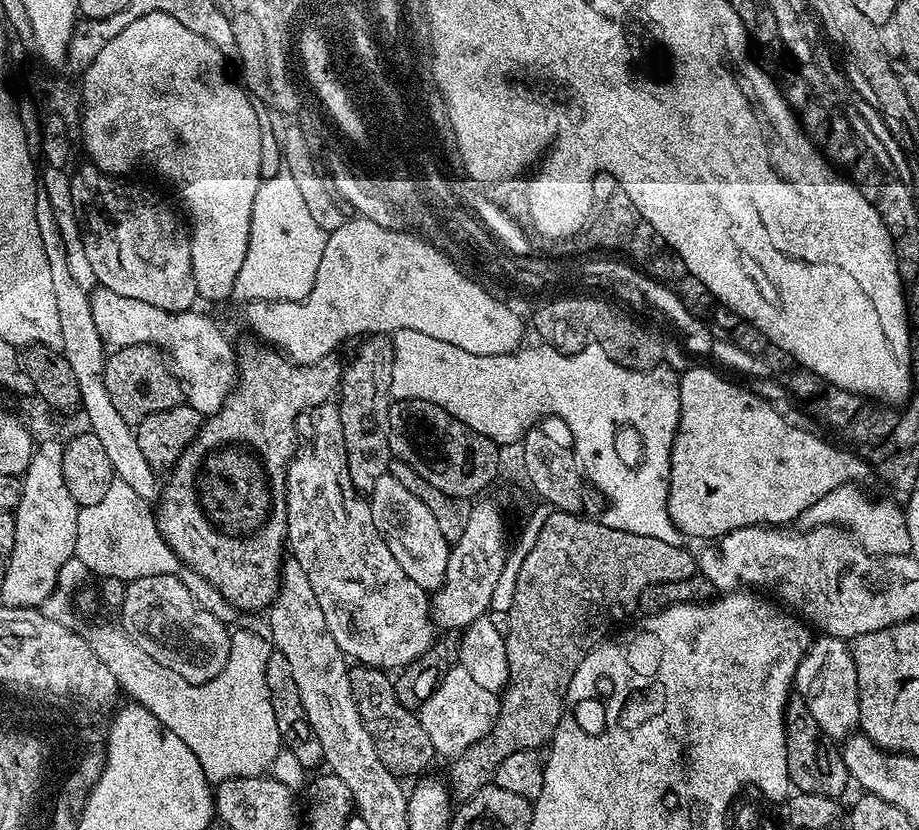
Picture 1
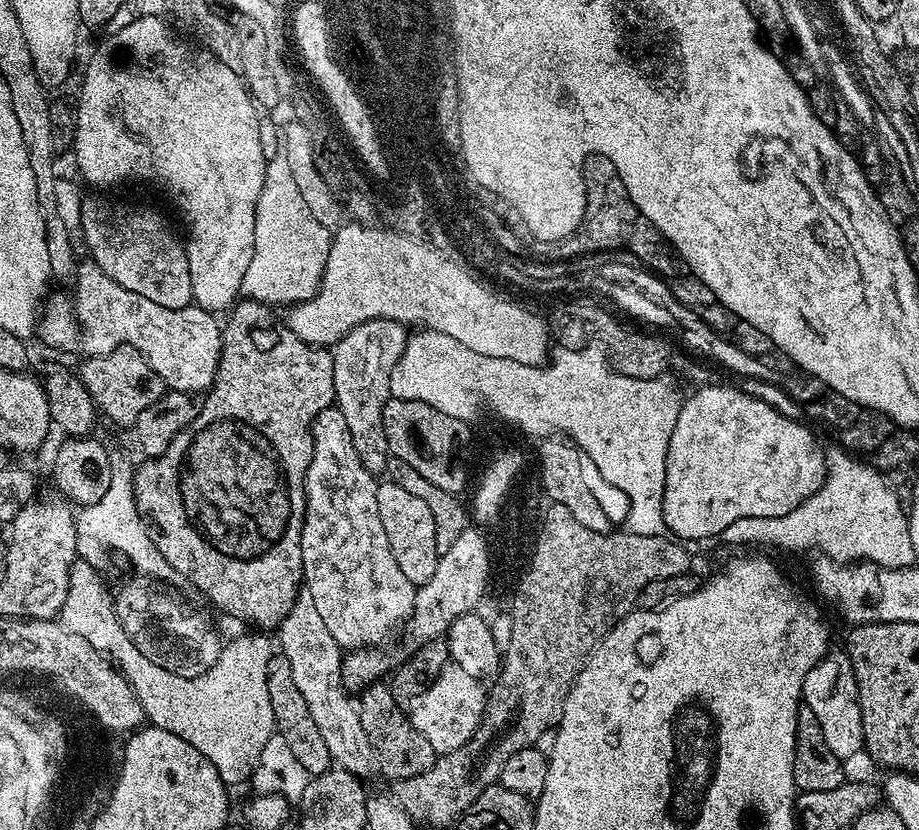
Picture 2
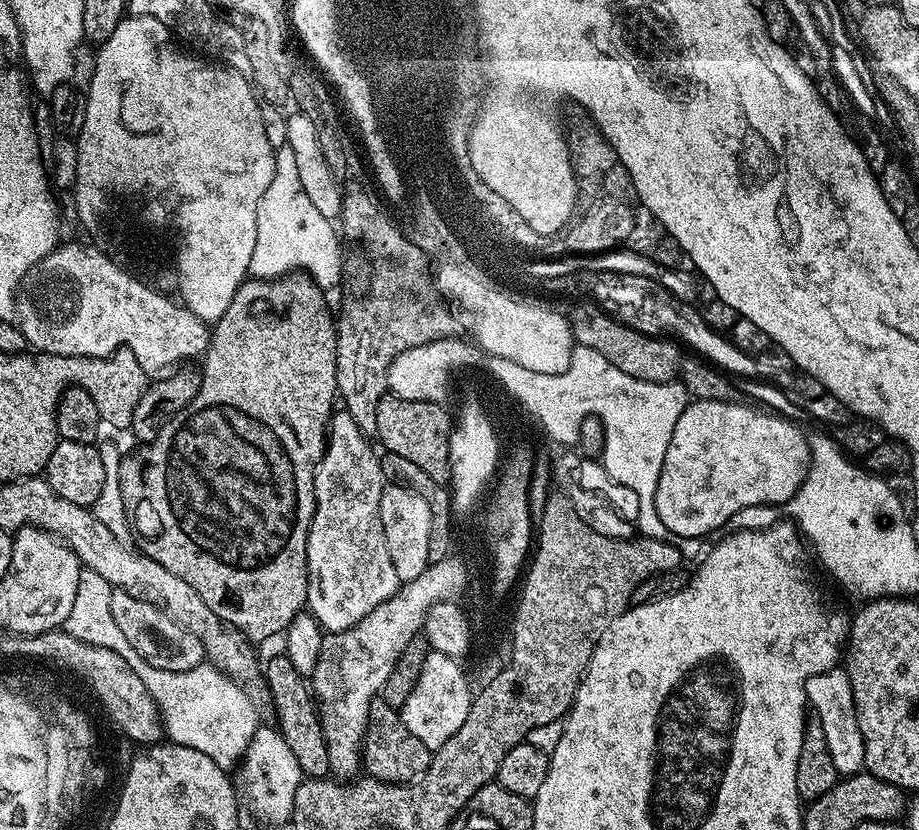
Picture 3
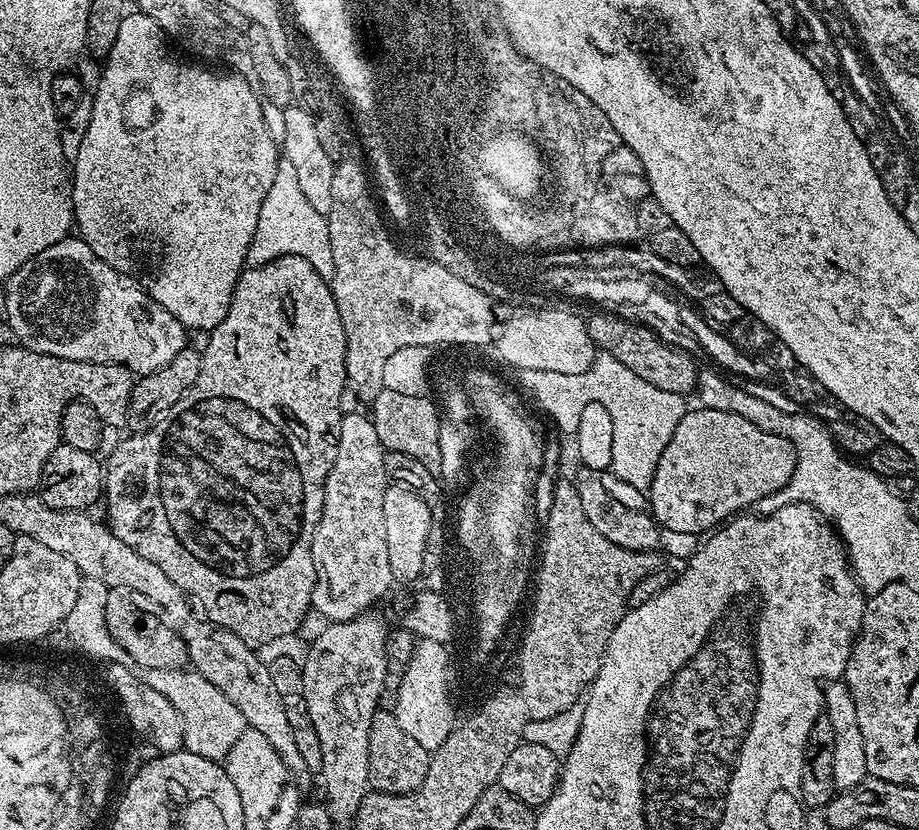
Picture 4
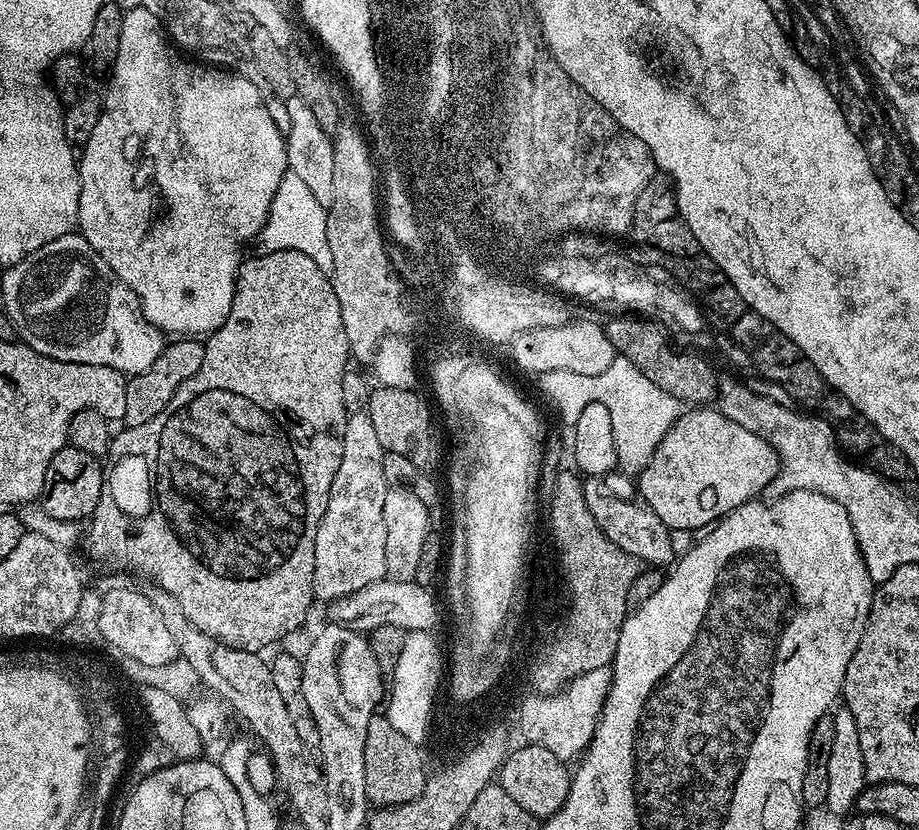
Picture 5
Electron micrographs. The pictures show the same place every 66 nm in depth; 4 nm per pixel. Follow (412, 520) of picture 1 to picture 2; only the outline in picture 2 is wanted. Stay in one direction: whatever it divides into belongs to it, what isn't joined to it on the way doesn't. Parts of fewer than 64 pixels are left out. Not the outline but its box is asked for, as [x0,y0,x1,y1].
[378,482,438,585]

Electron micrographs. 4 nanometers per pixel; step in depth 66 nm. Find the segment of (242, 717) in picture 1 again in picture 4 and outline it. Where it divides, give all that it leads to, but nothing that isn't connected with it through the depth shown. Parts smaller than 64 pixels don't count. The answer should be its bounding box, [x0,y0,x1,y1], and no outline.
[158,670,246,762]

